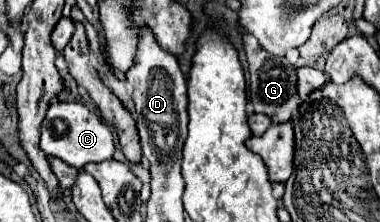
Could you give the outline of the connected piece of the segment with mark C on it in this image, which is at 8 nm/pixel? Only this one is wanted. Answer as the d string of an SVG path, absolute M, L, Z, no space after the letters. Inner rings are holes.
M52 101L52 105L48 107L44 125L40 127L40 149L46 155L58 157L62 161L66 161L68 165L82 169L86 163L100 163L112 157L114 153L114 141L112 141L112 133L110 129L86 107L80 103L62 103L62 101ZM60 117L66 123L66 131L62 135L54 135L52 133L52 121Z

